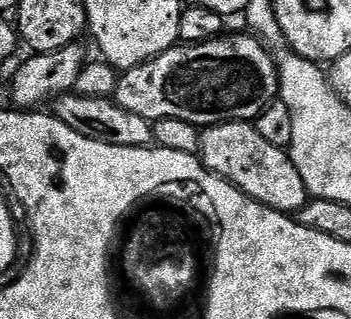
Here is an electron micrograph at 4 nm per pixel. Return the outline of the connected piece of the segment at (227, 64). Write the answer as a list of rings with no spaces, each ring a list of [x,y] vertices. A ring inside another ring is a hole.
[[[227,32],[195,45],[177,43],[150,61],[125,70],[118,78],[113,100],[124,107],[124,111],[132,111],[132,115],[140,115],[151,123],[176,119],[205,127],[216,125],[220,121],[253,122],[278,97],[278,68],[274,66],[274,60],[268,55],[268,51],[253,35],[241,32]]]

